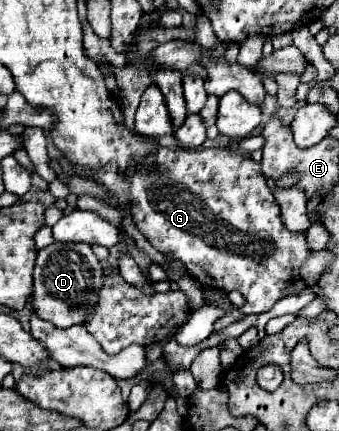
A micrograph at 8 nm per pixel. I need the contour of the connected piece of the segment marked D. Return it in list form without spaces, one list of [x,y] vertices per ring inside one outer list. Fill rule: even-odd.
[[[51,244],[37,252],[33,272],[33,308],[35,312],[55,324],[57,328],[69,328],[73,324],[85,324],[85,318],[97,308],[99,290],[103,286],[103,266],[95,258],[89,244]]]

